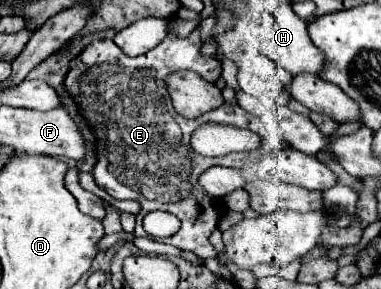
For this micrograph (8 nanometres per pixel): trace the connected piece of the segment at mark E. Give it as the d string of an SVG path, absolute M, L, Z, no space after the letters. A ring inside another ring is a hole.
M194 30L184 40L178 36L166 36L162 44L152 48L148 54L136 58L126 56L114 44L114 40L98 40L94 44L102 44L102 50L98 50L98 56L94 58L96 62L86 62L84 58L78 58L84 62L84 66L72 66L64 84L74 100L80 104L80 112L96 130L96 184L118 200L138 200L142 204L142 210L136 216L136 236L146 236L142 228L142 218L148 212L172 212L174 216L178 216L182 226L178 234L166 238L166 244L194 252L202 260L216 258L218 254L210 244L210 234L216 230L220 216L204 216L204 208L208 206L210 198L208 194L204 194L204 190L200 190L198 176L202 174L202 170L208 170L212 166L244 168L256 162L260 154L274 150L274 144L266 142L268 132L258 124L256 116L248 112L232 112L226 104L218 112L208 112L196 120L188 120L174 110L164 84L164 76L176 70L194 70L202 74L204 80L214 84L222 72L222 66L216 58L206 58L200 54L198 30ZM208 122L252 130L264 138L264 146L254 152L232 152L218 158L200 156L190 148L190 138L196 128Z

